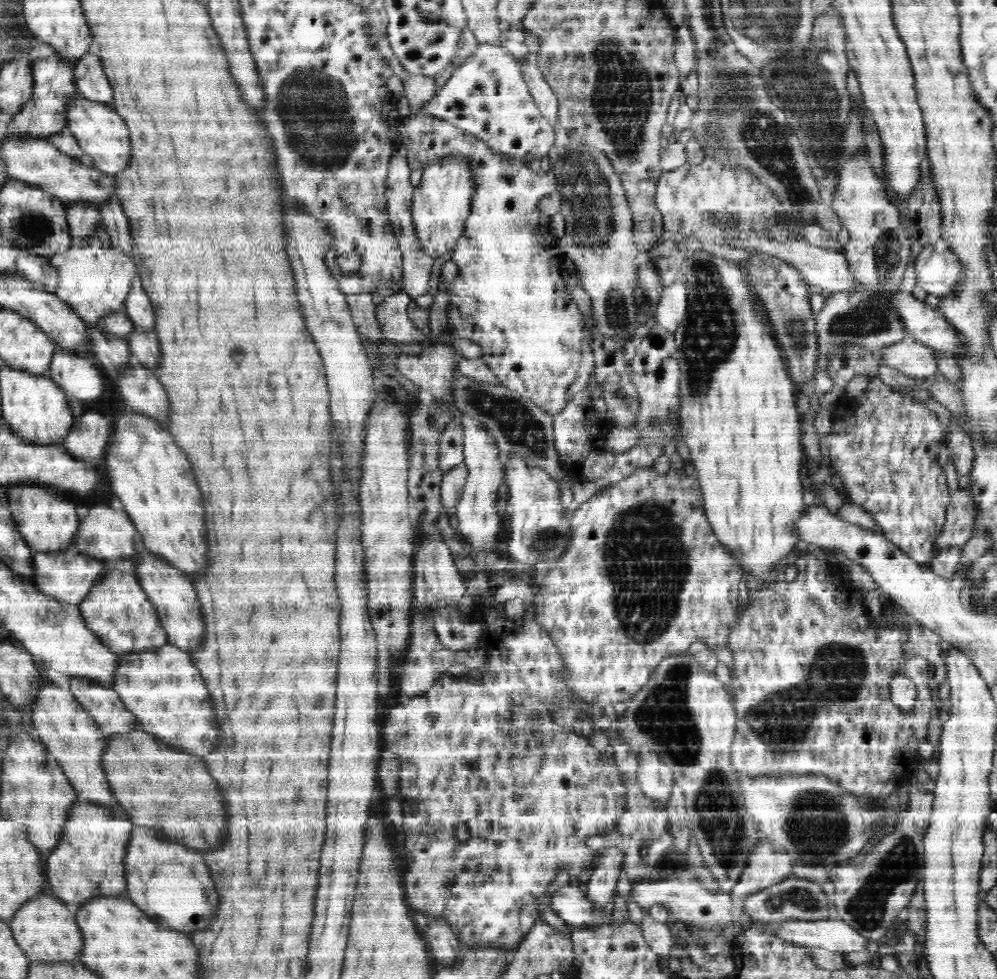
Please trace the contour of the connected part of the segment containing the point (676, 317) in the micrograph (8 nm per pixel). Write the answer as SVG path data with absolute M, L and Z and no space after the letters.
M680 275L669 288L662 292L656 312L658 325L674 334L683 323L688 308L688 286Z

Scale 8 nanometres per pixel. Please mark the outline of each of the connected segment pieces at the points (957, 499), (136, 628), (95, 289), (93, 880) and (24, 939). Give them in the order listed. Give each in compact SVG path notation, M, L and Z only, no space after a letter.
M960 489L951 495L947 506L946 520L943 531L935 542L937 553L944 548L964 548L974 534L974 523L977 506L973 503L969 490Z
M112 569L102 578L78 604L85 624L96 633L100 642L118 655L150 651L168 644L167 632L139 578L118 569Z
M73 237L66 252L59 252L47 259L56 269L58 284L55 296L66 302L86 324L95 325L104 316L121 312L132 290L132 281L139 276L131 256L112 246L108 247L98 237Z
M78 799L69 808L65 823L60 842L46 860L52 894L62 902L72 904L84 904L94 896L128 898L123 860L134 828L133 822L124 813L115 814L107 806Z
M36 896L36 900L28 900L24 908L9 920L11 933L15 942L25 952L28 960L36 962L72 962L80 956L82 950L82 934L74 920L74 912L70 914L68 906L54 900L52 896Z

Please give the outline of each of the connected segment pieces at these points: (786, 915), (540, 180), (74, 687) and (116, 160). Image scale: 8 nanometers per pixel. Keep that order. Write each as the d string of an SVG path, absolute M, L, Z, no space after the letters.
M790 876L778 884L756 891L747 898L739 899L744 907L744 913L752 923L784 923L787 921L812 921L832 919L834 895L831 891L824 891L821 883Z
M420 112L408 117L404 126L400 129L399 135L400 146L403 146L407 152L407 163L411 170L424 171L434 160L441 160L442 157L452 156L453 153L459 153L459 156L466 156L467 160L470 160L471 172L474 172L475 192L474 195L472 195L471 214L468 215L468 218L465 220L464 232L456 241L453 254L450 257L458 267L458 273L451 282L450 290L448 290L450 300L447 308L449 317L448 329L450 329L452 333L458 334L460 338L472 340L472 342L476 342L476 344L480 346L484 363L488 365L490 370L497 376L502 386L505 386L509 391L530 399L537 407L544 409L546 413L552 416L558 415L559 412L563 410L564 406L573 399L574 395L578 394L578 392L582 392L584 388L588 388L590 378L592 378L592 371L595 370L595 358L592 356L592 340L591 334L586 328L587 322L585 322L585 318L580 316L578 306L572 299L568 288L566 288L566 282L562 275L562 262L564 262L566 255L564 251L557 246L557 238L550 233L550 216L542 214L538 208L538 204L540 204L542 198L548 196L548 194L552 192L558 191L555 173L551 170L545 171L542 169L533 172L530 167L526 167L526 165L522 164L518 159L508 158L508 155L502 155L498 151L489 149L484 141L473 134L462 131L461 128L454 126L450 121L432 115L426 116Z
M70 677L69 690L107 738L140 728L132 711L124 706L112 687L82 677Z
M84 97L71 100L67 112L67 127L78 141L84 154L92 157L93 166L107 175L123 171L130 162L130 140L124 120L109 104L97 103Z

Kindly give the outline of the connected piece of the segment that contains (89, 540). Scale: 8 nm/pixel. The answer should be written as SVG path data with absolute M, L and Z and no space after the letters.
M98 504L96 508L89 508L88 515L80 521L79 530L76 531L71 544L77 548L77 552L84 553L86 556L96 556L98 560L118 560L134 557L137 554L136 544L134 544L136 532L135 524L128 520L124 510L114 510L109 504Z

